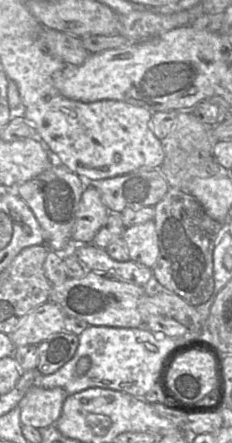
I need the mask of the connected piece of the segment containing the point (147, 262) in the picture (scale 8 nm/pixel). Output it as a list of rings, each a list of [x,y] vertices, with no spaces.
[[[154,220],[125,228],[121,238],[126,243],[132,261],[149,268],[154,267],[159,257]]]

